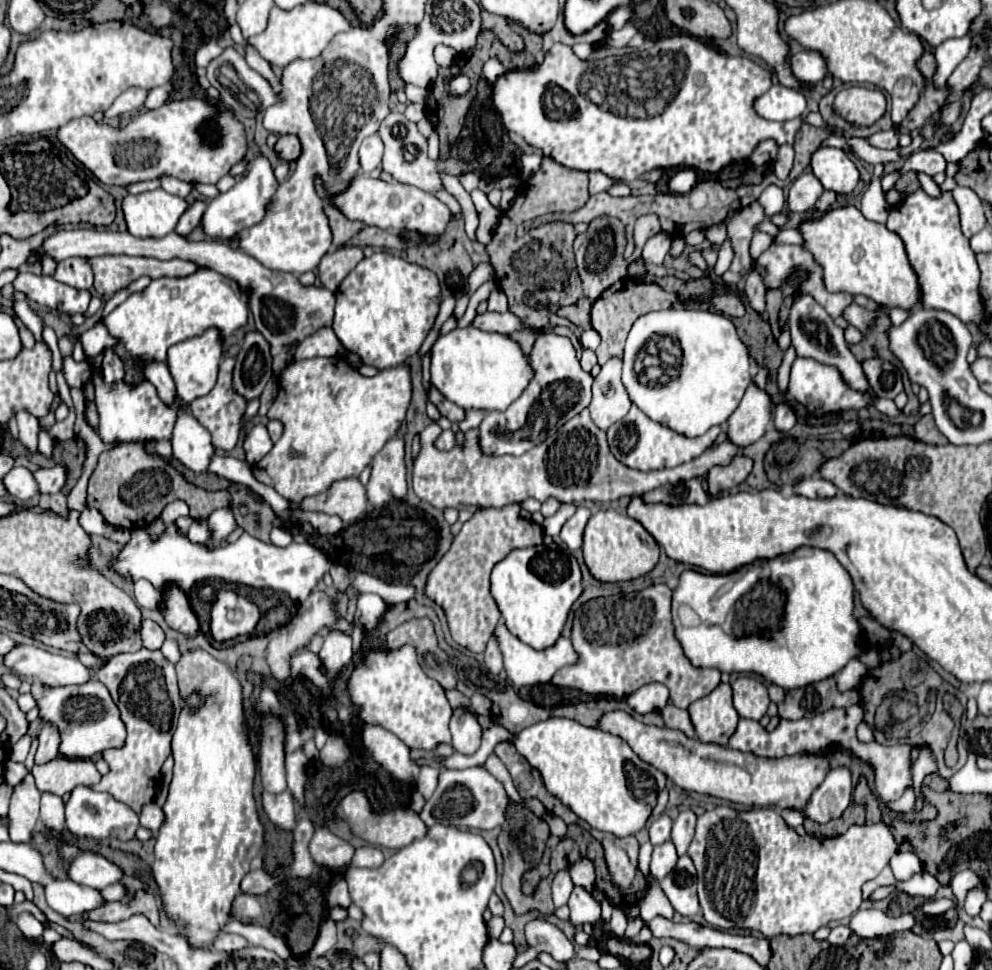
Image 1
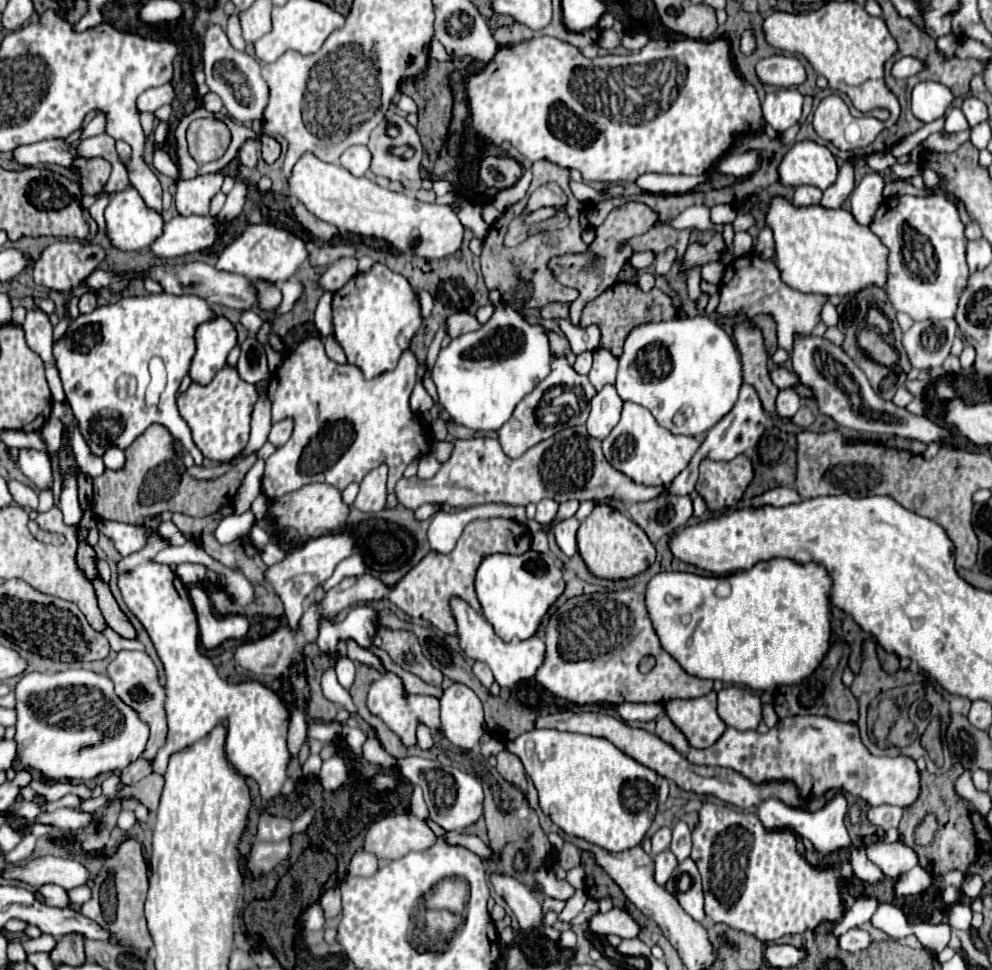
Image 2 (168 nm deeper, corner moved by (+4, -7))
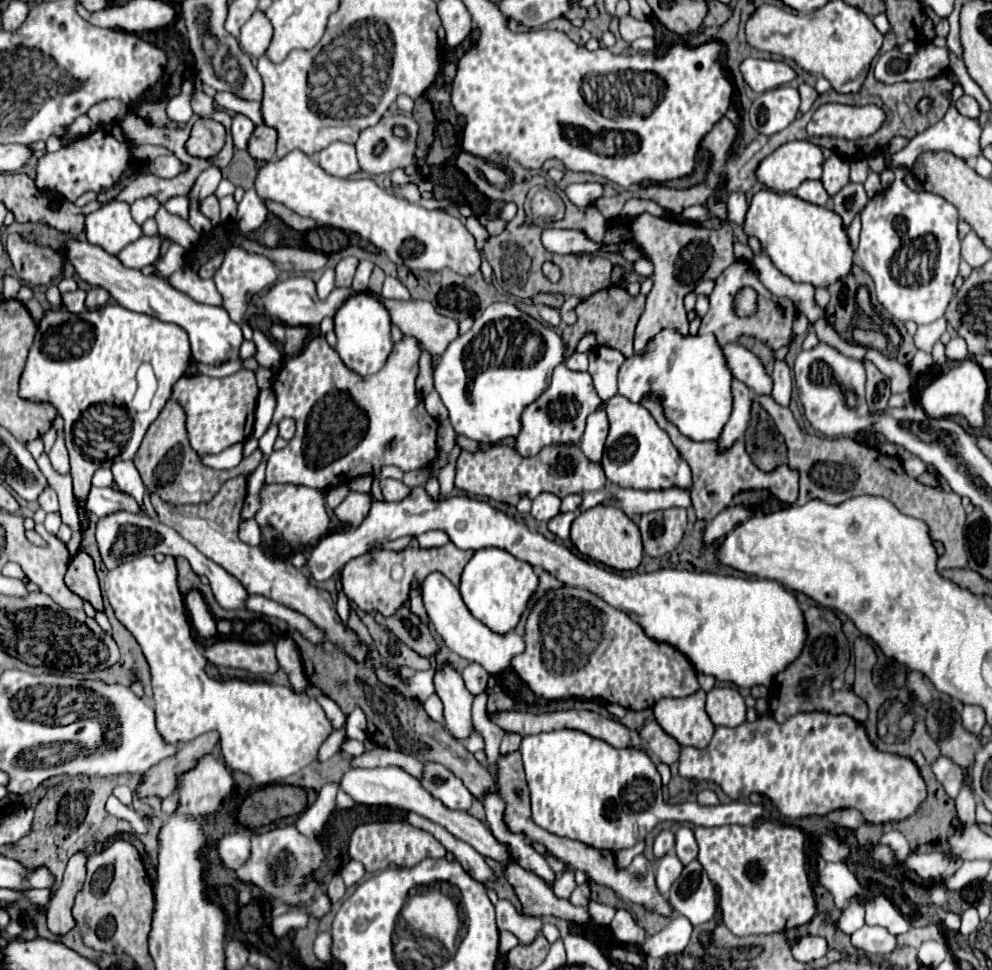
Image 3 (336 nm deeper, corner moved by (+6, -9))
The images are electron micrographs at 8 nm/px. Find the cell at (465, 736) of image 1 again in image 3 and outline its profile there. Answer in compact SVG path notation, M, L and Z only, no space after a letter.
M444 662L438 670L434 670L434 688L444 704L446 730L454 738L466 740L474 732L470 720L474 696L464 688L462 676L450 666L450 662Z

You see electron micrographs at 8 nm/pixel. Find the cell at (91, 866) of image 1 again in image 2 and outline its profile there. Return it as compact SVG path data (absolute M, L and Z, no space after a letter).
M44 856L44 858L32 858L28 866L22 868L6 868L6 878L18 878L34 888L50 882L58 884L66 890L86 886L90 880L90 872L84 864L80 864L74 858L60 858L60 856Z

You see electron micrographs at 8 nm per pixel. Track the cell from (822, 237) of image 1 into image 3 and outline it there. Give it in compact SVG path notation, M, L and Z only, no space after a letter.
M760 190L752 196L744 218L744 234L756 236L772 264L794 282L808 282L826 288L852 268L852 248L840 218L824 206L800 200L796 194Z

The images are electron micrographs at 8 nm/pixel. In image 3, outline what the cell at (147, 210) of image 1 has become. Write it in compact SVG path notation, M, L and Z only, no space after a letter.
M112 200L100 210L86 216L84 232L90 244L100 246L108 254L120 252L128 242L142 236L140 226L130 216L130 204Z

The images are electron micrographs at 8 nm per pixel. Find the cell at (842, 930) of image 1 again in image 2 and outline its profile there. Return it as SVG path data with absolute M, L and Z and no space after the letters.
M858 928L848 930L846 934L842 934L842 936L838 938L838 946L840 946L842 950L846 950L846 952L858 952L858 950L864 950L870 942L872 942L870 934L864 932L864 930L858 930Z

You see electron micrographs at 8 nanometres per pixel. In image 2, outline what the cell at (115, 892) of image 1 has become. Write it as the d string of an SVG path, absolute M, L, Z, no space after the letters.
M80 886L80 888L74 888L74 890L68 890L68 894L70 894L74 908L80 908L84 902L88 902L92 898L90 886Z

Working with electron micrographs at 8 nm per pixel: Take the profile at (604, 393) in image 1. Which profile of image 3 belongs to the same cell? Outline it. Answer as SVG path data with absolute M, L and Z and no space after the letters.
M600 410L600 412L594 412L592 416L588 416L586 432L584 432L584 436L582 436L580 448L582 448L584 456L586 456L590 462L600 464L606 436L608 436L608 418L606 418L606 412Z

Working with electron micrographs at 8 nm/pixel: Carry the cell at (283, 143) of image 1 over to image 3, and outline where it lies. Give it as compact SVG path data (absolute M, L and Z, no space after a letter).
M266 124L256 126L248 140L248 154L254 160L268 162L274 156L274 152L276 152L276 130Z

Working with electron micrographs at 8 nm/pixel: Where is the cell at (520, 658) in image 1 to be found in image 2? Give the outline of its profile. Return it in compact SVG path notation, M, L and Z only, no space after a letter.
M452 598L450 606L452 606L454 618L458 622L458 640L460 640L464 654L472 660L486 662L492 668L494 678L502 688L514 688L520 680L530 680L536 676L538 668L544 664L544 658L546 658L546 644L542 638L534 636L526 642L504 642L502 638L496 636L494 628L484 618L484 614L474 612L468 606L468 602L462 602L460 598Z

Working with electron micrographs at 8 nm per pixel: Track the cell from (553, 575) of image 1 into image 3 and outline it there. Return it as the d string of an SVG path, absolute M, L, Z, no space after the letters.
M482 548L476 550L470 562L464 566L458 590L474 618L484 622L494 632L510 632L526 610L528 598L534 594L536 586L538 576L528 562L514 558L502 548Z

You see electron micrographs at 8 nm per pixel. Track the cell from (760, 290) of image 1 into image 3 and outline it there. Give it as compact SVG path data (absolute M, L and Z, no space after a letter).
M756 396L754 398L762 408L772 416L778 432L784 436L788 446L788 464L790 468L800 470L800 496L798 504L806 504L810 500L822 500L826 504L842 504L844 500L856 496L882 496L890 500L902 514L914 516L926 522L930 530L930 538L944 544L946 554L940 558L940 568L960 568L966 566L966 550L964 550L964 508L960 504L960 496L954 492L946 492L940 488L924 488L924 484L910 478L902 462L898 458L886 456L874 448L862 446L852 438L818 438L800 430L794 420L790 408L782 408L772 400L772 396Z

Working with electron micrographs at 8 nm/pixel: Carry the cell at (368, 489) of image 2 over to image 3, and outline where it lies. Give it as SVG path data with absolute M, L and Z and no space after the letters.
M350 492L344 502L334 508L336 518L342 524L348 524L352 528L358 528L364 522L364 516L368 516L368 508L370 508L370 494L360 494L360 492Z

